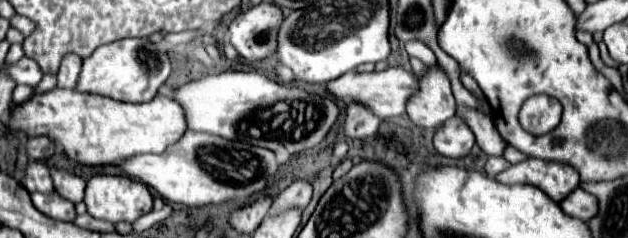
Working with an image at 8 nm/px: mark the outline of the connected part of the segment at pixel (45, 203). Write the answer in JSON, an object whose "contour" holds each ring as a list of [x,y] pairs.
{"contour":[[[31,193],[31,201],[33,205],[49,215],[51,219],[65,219],[65,221],[75,221],[77,213],[75,213],[75,205],[67,203],[67,199],[61,199],[59,193],[51,193],[51,195],[39,195],[39,193]]]}

